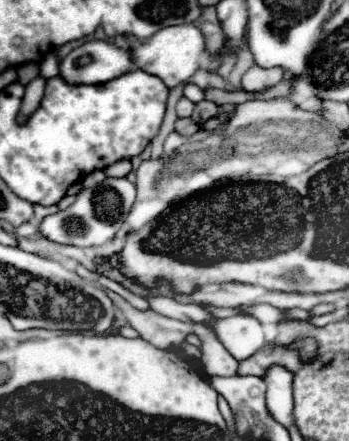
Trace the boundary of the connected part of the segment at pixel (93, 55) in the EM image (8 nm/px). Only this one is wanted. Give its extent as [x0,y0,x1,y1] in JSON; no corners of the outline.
[59,40,131,84]

